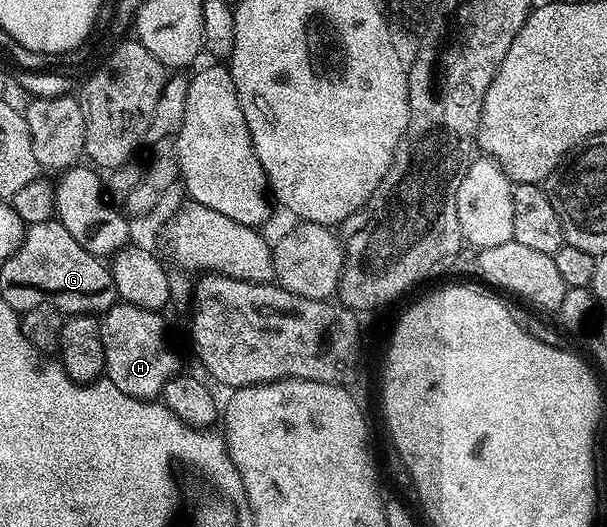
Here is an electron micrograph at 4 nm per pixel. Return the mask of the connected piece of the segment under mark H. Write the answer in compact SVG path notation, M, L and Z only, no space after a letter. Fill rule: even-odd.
M119 301L103 314L100 336L103 339L105 376L134 400L155 400L163 392L166 381L181 372L180 359L168 343L164 317L157 311Z

